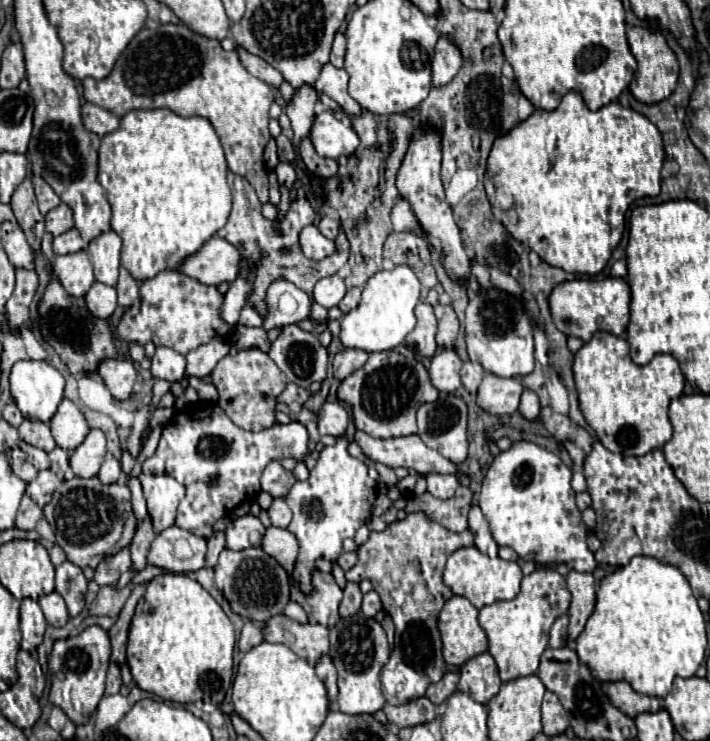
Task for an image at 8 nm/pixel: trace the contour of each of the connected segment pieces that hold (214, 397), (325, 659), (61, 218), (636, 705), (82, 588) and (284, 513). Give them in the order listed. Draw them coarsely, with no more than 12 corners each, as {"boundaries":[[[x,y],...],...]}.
{"boundaries":[[[190,377],[188,385],[200,392],[204,403],[217,403],[218,391],[211,382]],[[329,655],[317,661],[315,671],[325,681],[329,699],[337,697],[337,671]],[[61,203],[45,215],[45,229],[61,235],[73,229],[73,211]],[[627,681],[601,683],[611,703],[631,719],[657,711],[655,697],[639,695]],[[69,561],[55,569],[55,591],[69,615],[85,605],[87,579]],[[273,499],[269,517],[275,527],[287,527],[291,511],[285,499]]]}

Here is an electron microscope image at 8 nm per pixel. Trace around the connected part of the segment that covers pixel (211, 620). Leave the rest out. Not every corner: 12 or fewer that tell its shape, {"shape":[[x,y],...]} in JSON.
{"shape":[[183,573],[149,581],[127,643],[137,687],[221,705],[233,623]]}

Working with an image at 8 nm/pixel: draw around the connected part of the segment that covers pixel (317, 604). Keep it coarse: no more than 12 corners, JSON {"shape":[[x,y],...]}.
{"shape":[[315,571],[311,591],[291,579],[291,601],[311,623],[339,621],[341,587],[331,573]]}

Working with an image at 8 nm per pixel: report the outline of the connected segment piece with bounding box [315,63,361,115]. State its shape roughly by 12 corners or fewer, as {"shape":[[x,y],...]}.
{"shape":[[327,63],[315,91],[329,95],[343,113],[361,115],[347,93],[347,73]]}

